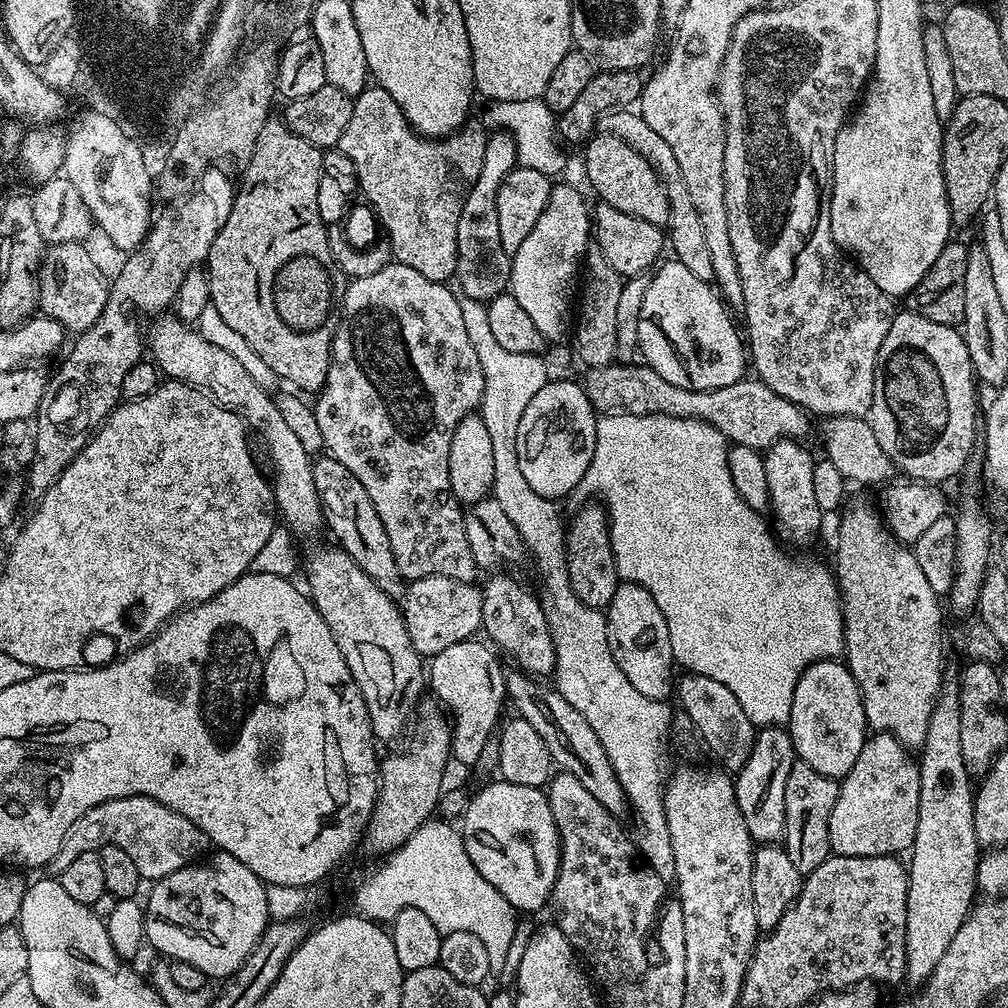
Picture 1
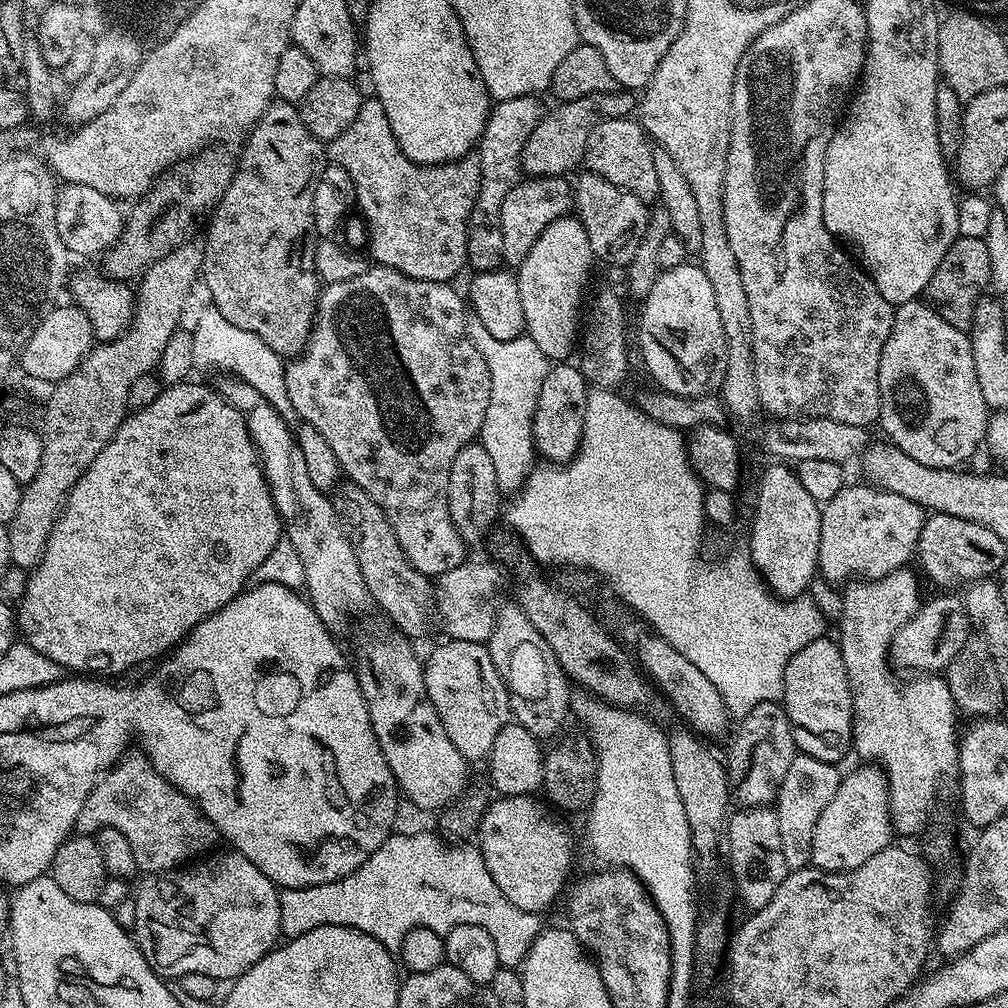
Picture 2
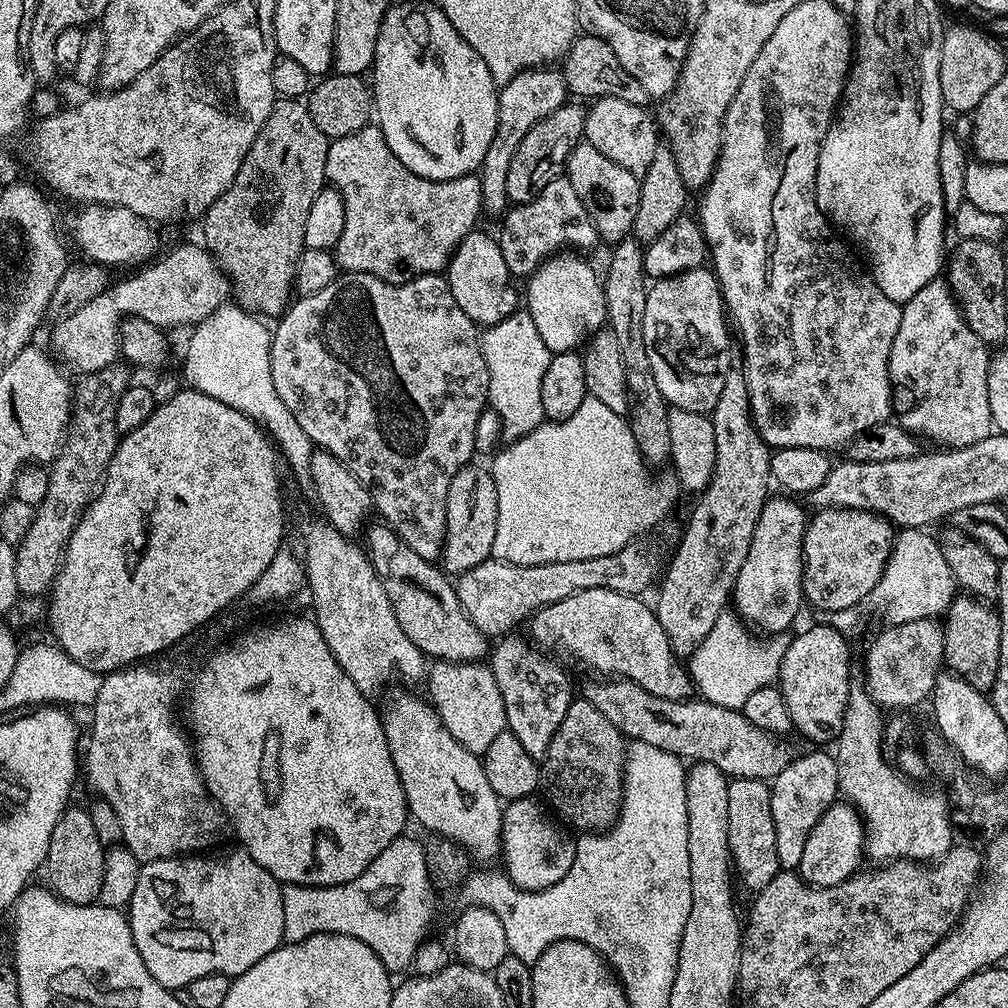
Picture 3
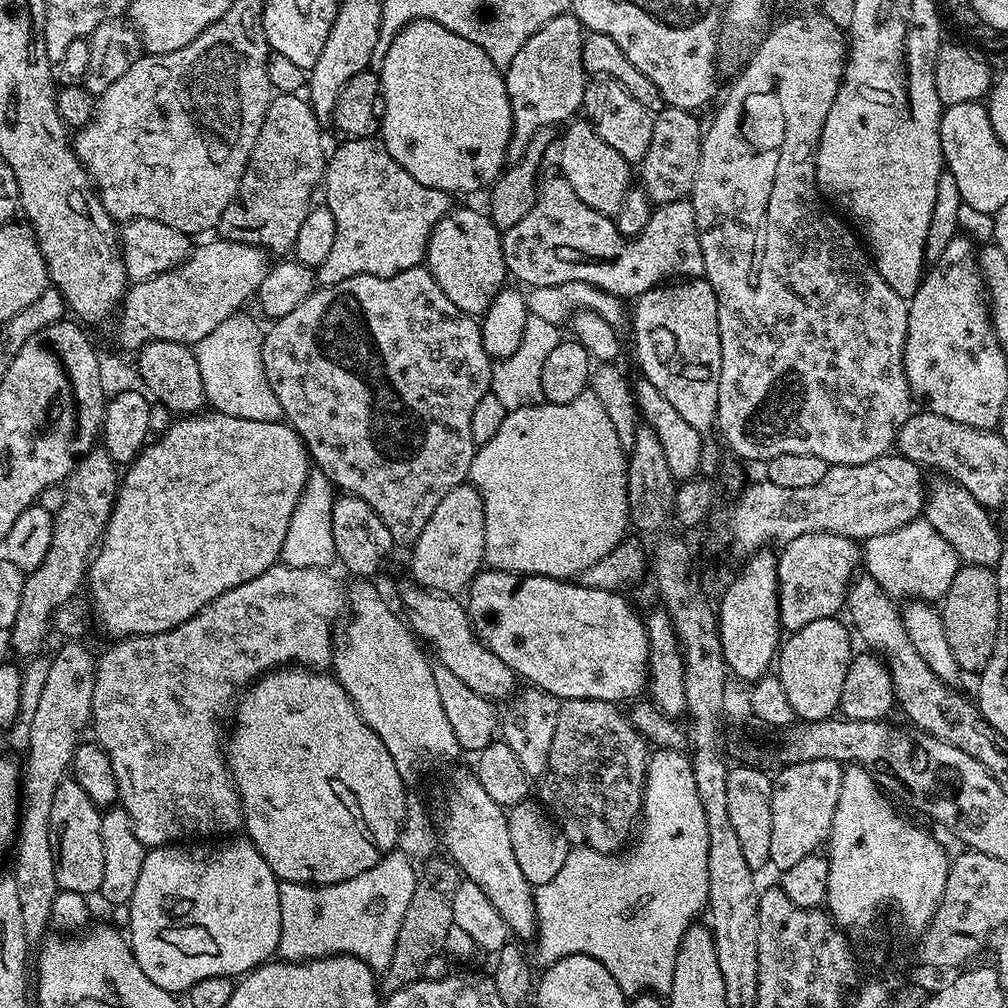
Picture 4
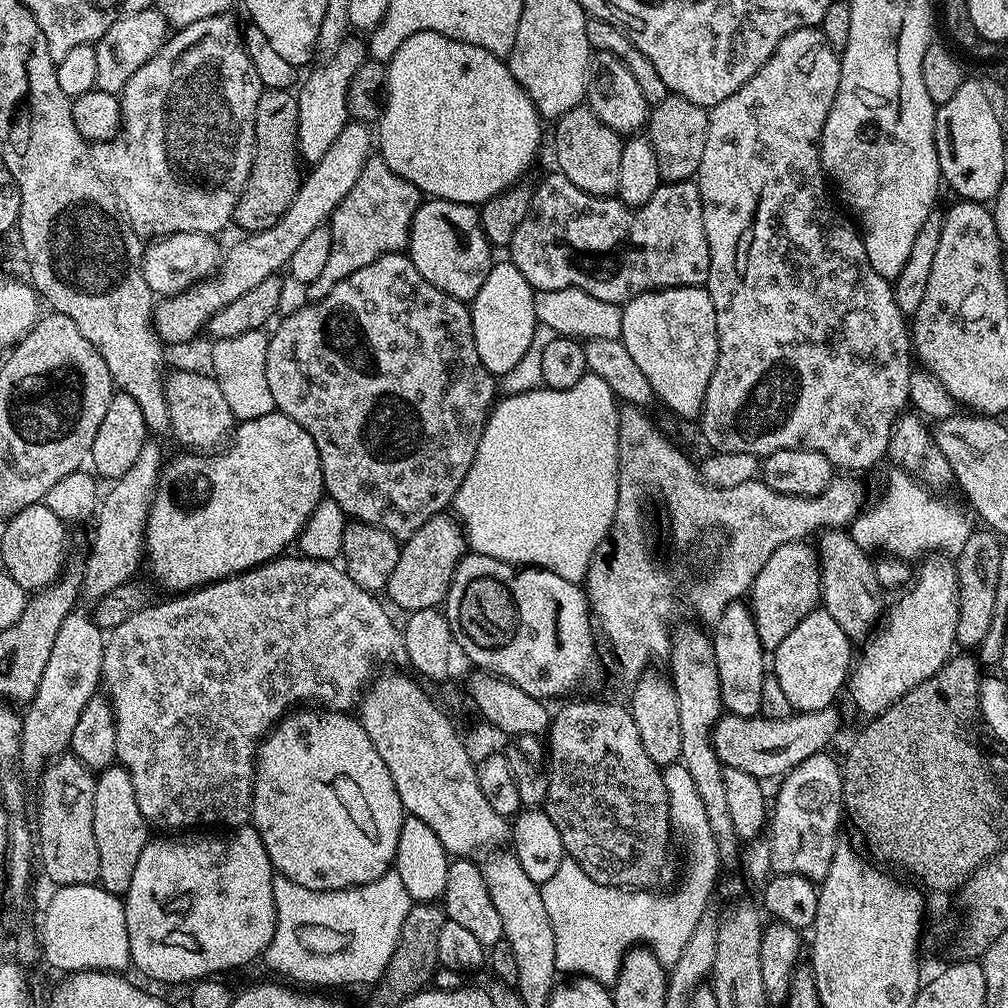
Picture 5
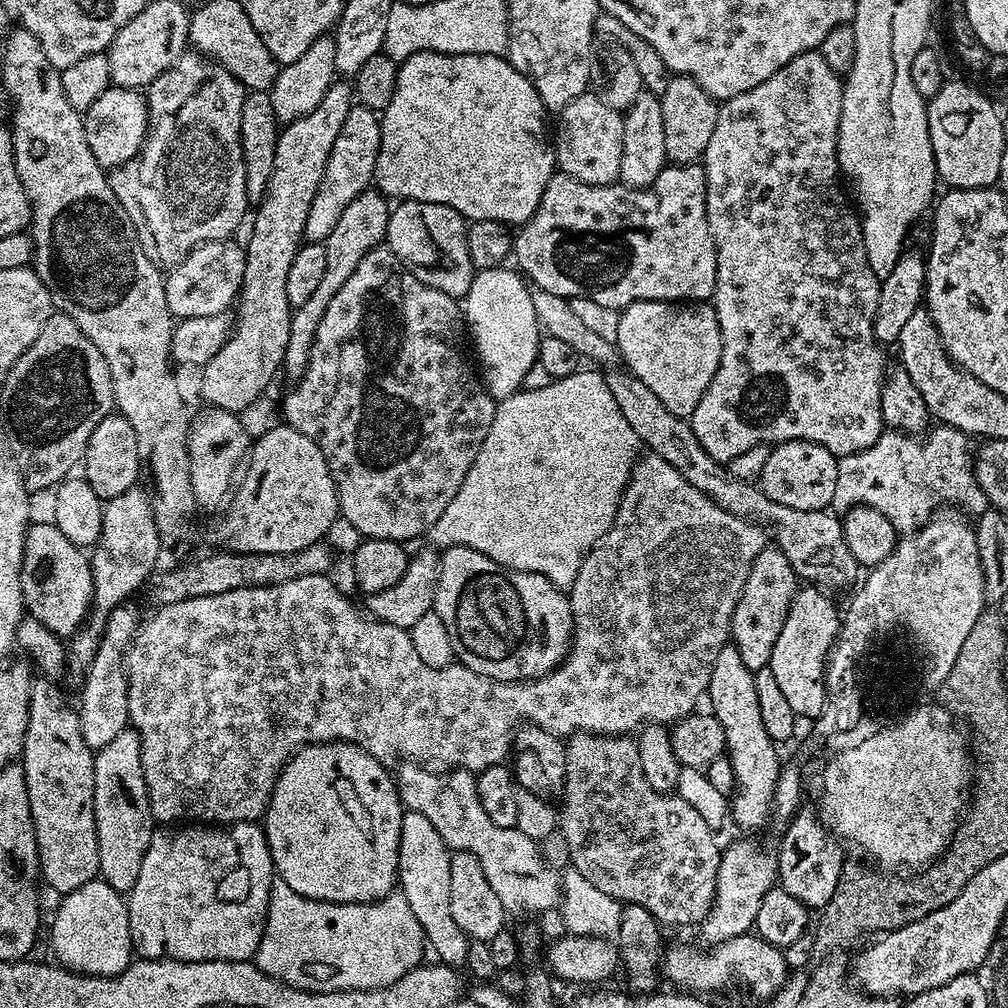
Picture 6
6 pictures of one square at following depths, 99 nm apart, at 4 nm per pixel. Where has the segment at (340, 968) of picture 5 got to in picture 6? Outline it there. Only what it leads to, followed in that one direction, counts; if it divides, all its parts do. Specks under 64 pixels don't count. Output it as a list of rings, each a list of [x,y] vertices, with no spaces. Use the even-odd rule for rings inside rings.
[[[272,881],[268,899],[268,920],[264,937],[254,962],[266,974],[307,992],[333,992],[351,988],[381,988],[398,982],[402,974],[425,959],[426,941],[419,920],[410,910],[410,904],[399,890],[372,904],[331,904],[325,900],[306,898],[298,890],[290,890],[286,882]]]

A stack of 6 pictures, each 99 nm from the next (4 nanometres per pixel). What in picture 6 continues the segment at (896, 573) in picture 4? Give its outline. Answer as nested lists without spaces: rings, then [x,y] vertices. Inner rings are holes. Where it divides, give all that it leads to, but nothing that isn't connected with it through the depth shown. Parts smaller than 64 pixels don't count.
[[[947,426],[934,428],[925,431],[921,436],[888,430],[880,435],[878,442],[874,442],[866,450],[839,457],[838,483],[834,489],[832,508],[837,513],[843,514],[855,508],[857,504],[868,504],[874,510],[878,510],[878,514],[890,518],[890,522],[900,534],[923,528],[943,509],[940,508],[943,504],[961,504],[962,507],[969,508],[973,514],[986,511],[990,505],[982,486],[978,486],[976,481],[976,473],[973,471],[974,456],[970,448],[968,452],[969,437],[956,428]]]

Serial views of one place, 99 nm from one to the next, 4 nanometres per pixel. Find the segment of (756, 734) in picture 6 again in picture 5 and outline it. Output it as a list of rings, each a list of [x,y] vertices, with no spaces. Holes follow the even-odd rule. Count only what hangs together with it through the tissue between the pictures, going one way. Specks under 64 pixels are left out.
[[[744,602],[726,606],[723,614],[715,620],[714,628],[716,632],[711,633],[712,649],[714,662],[718,662],[720,697],[725,709],[734,716],[760,715],[762,682],[766,675],[766,650],[758,638],[751,607]]]

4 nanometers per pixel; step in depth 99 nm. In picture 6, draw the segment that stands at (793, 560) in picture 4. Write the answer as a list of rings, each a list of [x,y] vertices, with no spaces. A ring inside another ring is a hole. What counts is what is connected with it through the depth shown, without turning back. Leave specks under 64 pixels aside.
[[[775,546],[764,548],[762,554],[754,558],[754,566],[750,566],[750,574],[746,578],[746,586],[742,586],[738,606],[734,606],[730,629],[731,643],[736,645],[738,654],[742,654],[742,662],[753,674],[768,666],[772,647],[774,642],[778,642],[778,634],[782,634],[782,622],[786,622],[797,591],[798,577],[786,554]]]

